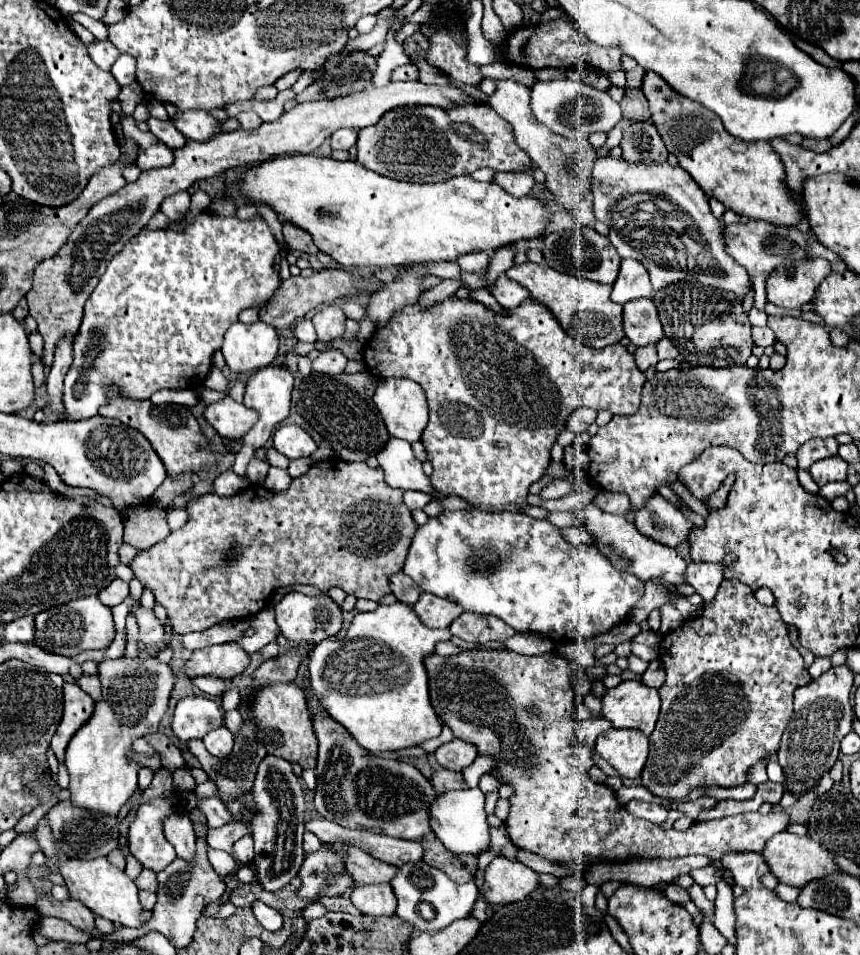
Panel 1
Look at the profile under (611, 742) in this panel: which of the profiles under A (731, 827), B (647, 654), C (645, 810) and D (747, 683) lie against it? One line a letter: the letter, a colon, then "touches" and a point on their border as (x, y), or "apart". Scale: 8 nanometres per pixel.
A: touches (598, 736)
B: apart
C: apart
D: touches (646, 758)

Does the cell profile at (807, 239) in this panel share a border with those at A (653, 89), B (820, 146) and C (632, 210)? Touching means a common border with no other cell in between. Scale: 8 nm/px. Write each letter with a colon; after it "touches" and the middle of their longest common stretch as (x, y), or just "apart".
A: touches (769, 221)
B: apart
C: touches (733, 258)

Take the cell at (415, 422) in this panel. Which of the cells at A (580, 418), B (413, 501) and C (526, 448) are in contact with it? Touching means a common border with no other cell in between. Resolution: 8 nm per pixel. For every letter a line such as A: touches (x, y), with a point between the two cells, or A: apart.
A: apart
B: apart
C: touches (423, 392)

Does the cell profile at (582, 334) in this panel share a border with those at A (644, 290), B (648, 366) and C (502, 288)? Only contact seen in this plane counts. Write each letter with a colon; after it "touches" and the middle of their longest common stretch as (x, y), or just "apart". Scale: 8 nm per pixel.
A: touches (611, 297)
B: apart
C: touches (518, 282)

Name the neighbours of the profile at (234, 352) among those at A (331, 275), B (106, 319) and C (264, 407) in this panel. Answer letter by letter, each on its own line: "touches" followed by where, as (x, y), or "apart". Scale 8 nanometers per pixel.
A: touches (270, 325)
B: touches (225, 332)
C: touches (261, 368)

